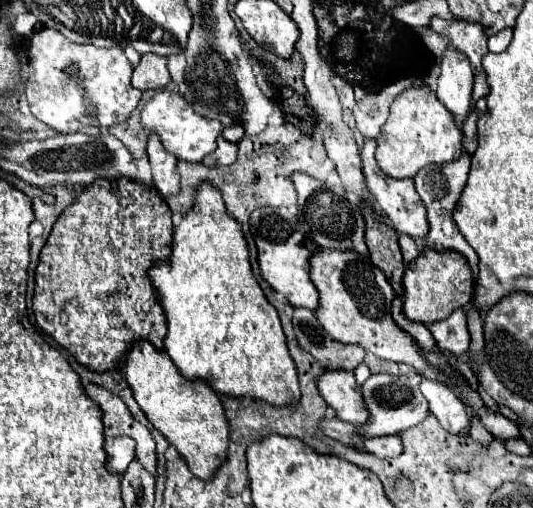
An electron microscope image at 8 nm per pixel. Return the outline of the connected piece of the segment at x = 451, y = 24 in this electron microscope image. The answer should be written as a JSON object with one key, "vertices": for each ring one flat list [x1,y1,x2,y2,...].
{"vertices":[[430,18,428,28,436,32,438,36,448,38,454,50,464,52,468,56,472,70,474,70,474,102,482,96,488,94,488,84,486,84,486,72,482,68,482,56,488,52,486,46,486,34,482,32,482,26,478,22,454,22,454,20,444,20,444,18]]}

